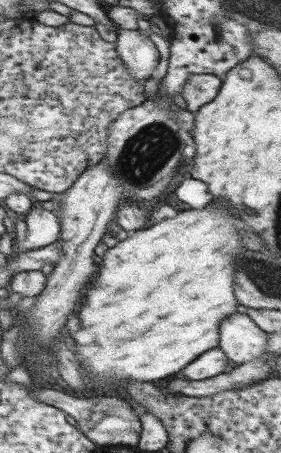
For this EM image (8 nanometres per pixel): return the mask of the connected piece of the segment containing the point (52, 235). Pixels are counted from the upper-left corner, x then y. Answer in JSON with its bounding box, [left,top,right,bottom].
[23,198,62,251]

